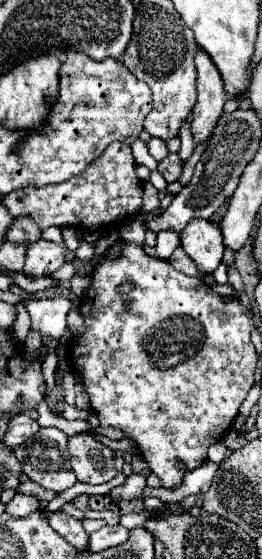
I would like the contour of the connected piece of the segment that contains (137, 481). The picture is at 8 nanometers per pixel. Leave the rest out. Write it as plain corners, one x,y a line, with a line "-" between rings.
132,472
130,476
126,476
126,482
122,486
116,486
110,492
110,496
116,496
116,500
122,500
122,498
142,498
144,486
146,486
146,474

